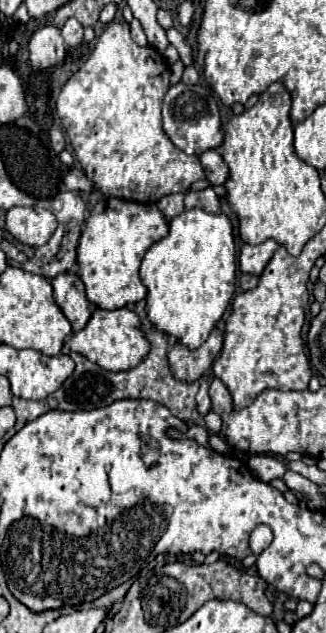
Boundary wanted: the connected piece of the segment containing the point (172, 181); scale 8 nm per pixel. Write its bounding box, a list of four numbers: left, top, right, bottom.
[57,21,205,203]

